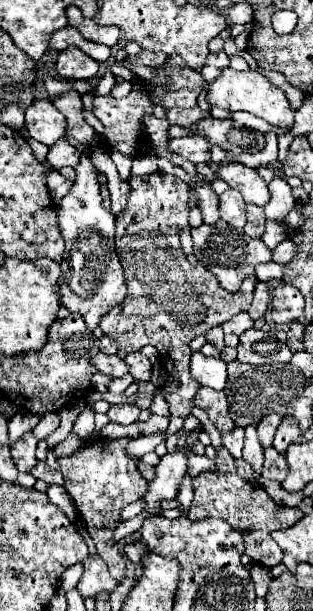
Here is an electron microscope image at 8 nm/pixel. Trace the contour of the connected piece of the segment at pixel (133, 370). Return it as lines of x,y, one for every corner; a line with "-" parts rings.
134,351
134,353
128,353
124,361
128,363
128,367
130,367
130,375
132,375
136,381
150,381
152,363
148,361
146,355
142,355
140,351

